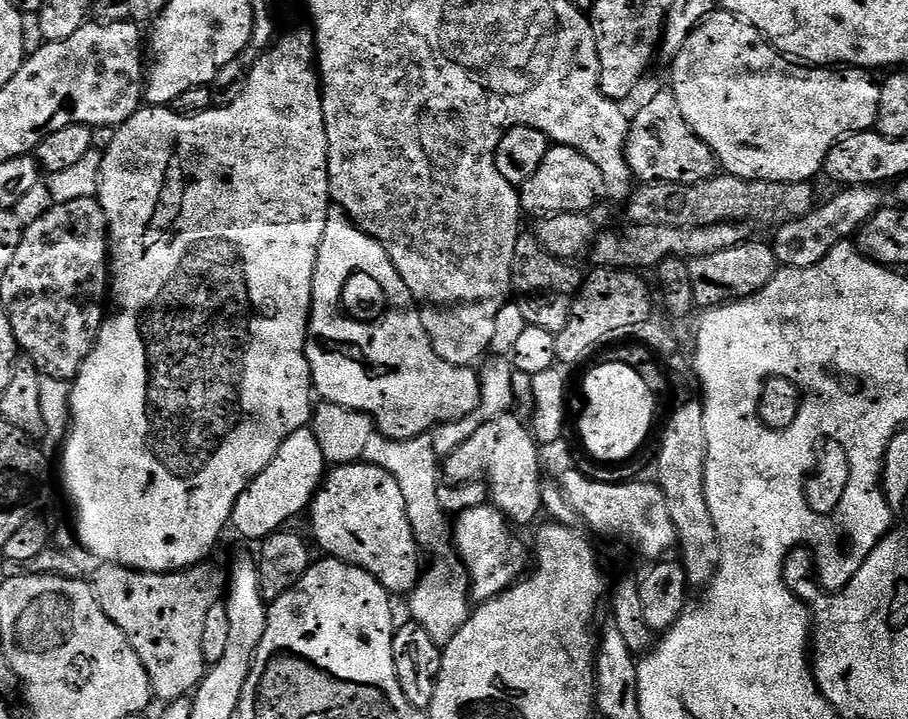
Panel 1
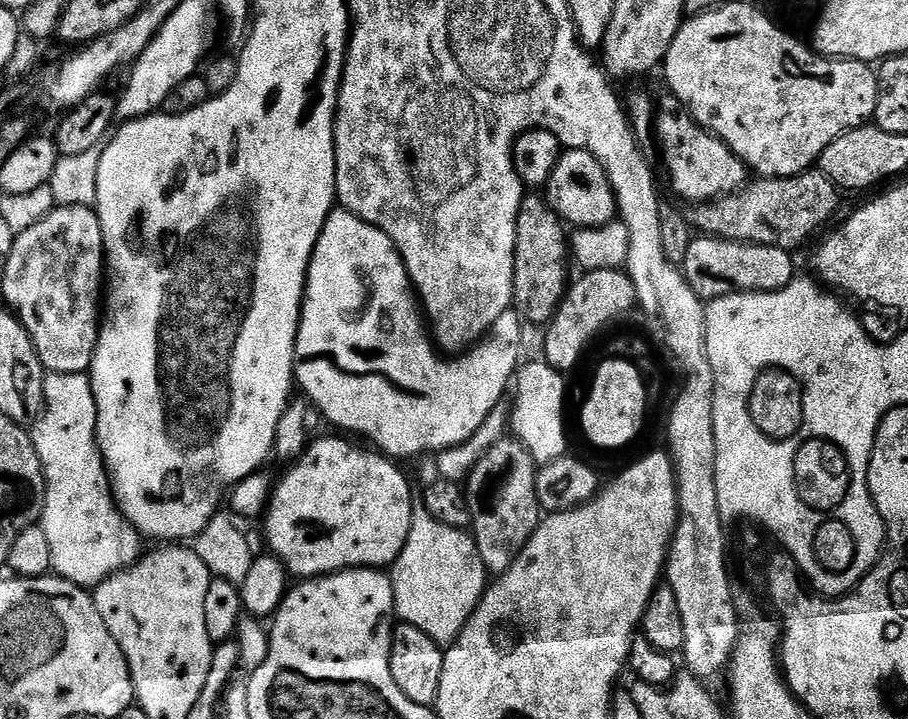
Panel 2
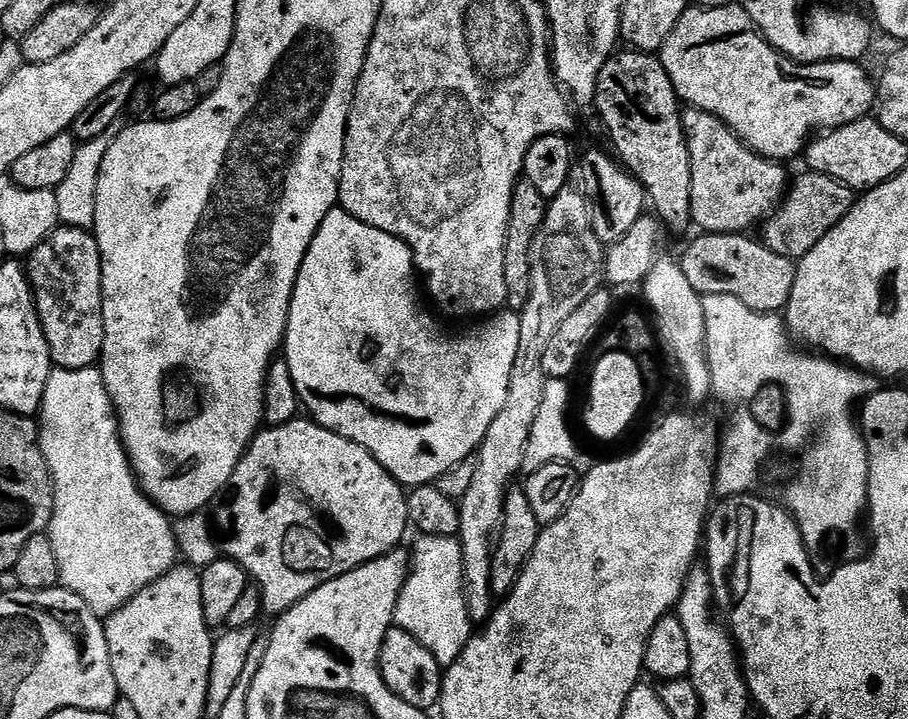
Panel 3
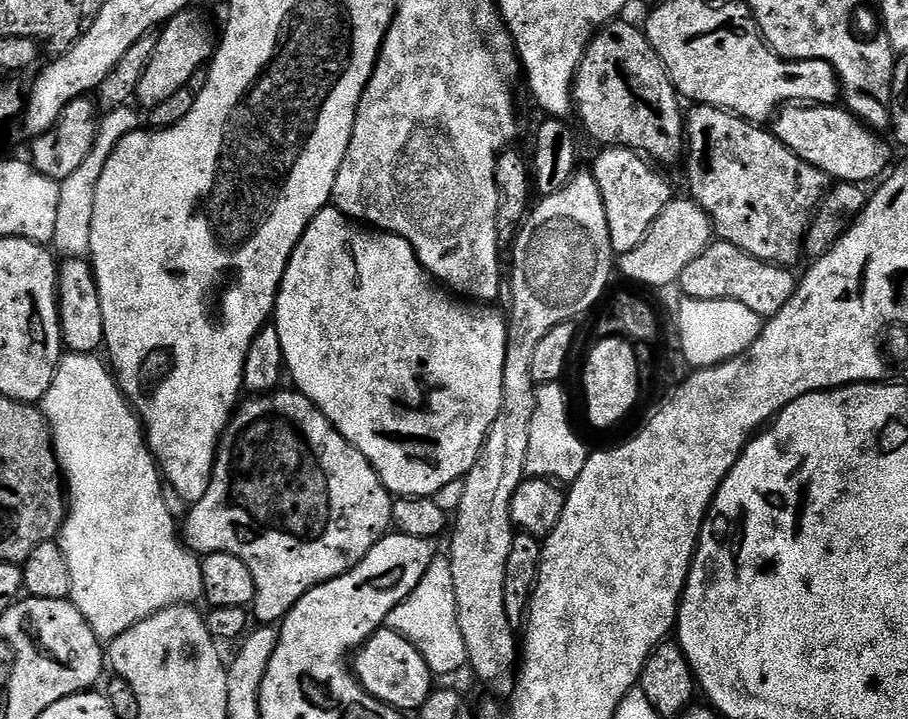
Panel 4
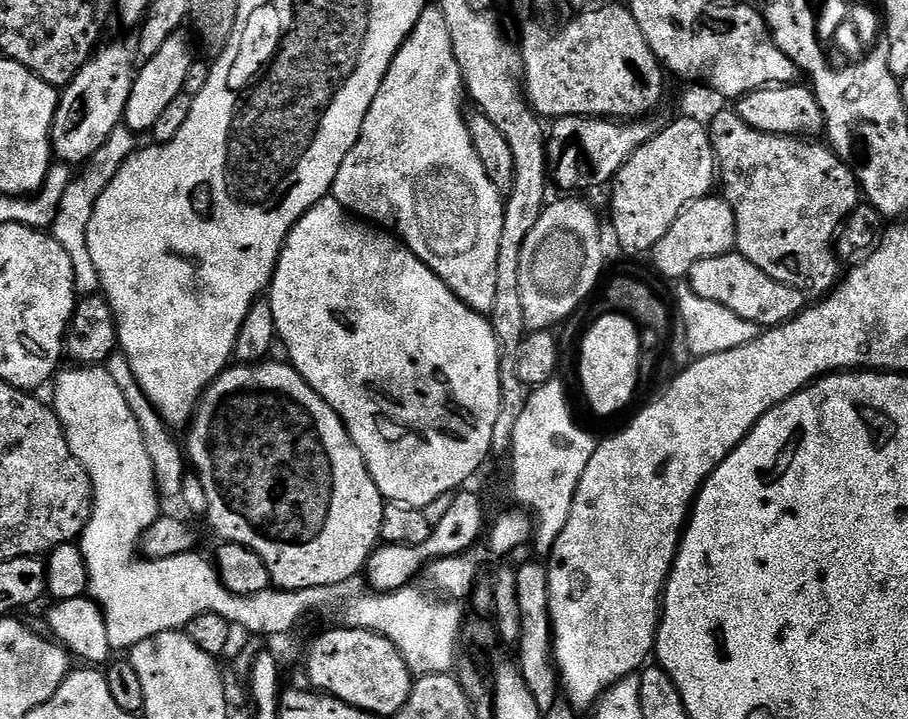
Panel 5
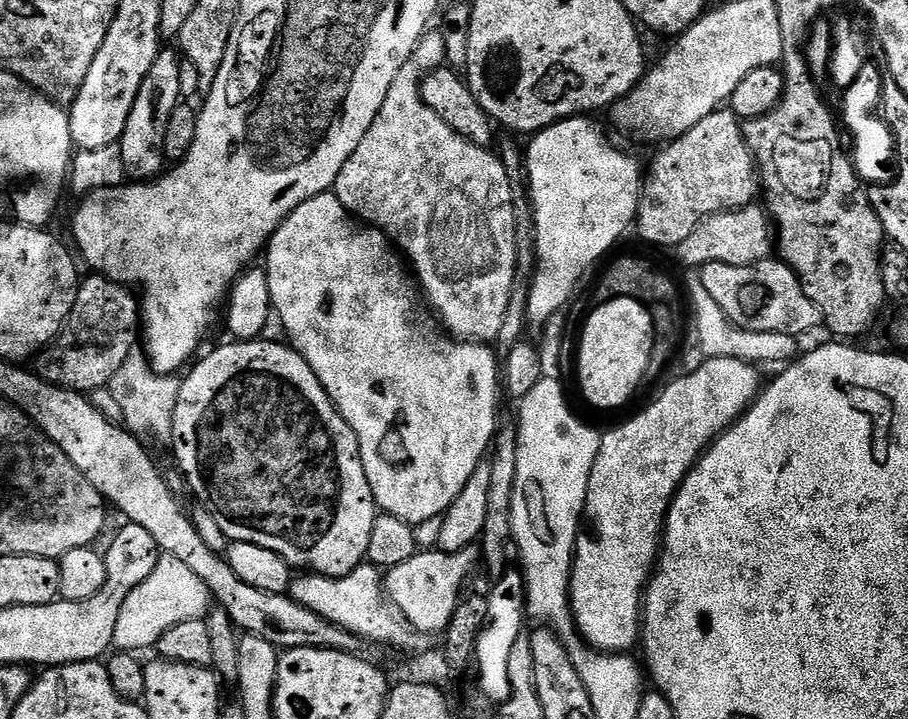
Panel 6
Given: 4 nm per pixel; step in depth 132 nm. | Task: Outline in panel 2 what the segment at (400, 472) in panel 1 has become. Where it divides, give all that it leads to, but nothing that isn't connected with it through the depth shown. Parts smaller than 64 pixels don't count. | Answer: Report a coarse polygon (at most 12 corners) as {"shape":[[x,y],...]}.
{"shape":[[423,506],[391,565],[395,615],[451,646],[490,574]]}

